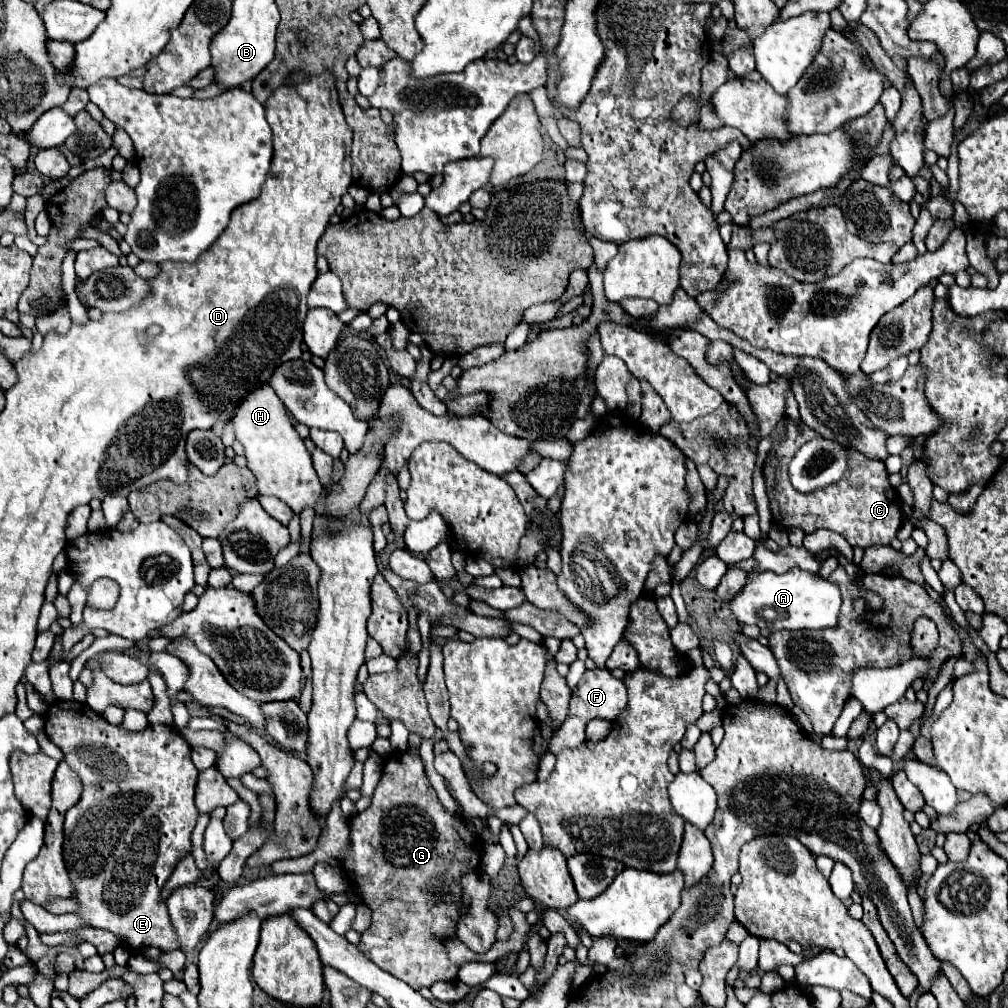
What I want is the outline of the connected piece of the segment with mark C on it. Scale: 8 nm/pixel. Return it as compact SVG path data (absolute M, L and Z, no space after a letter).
M784 418L784 428L786 434L772 444L768 458L764 462L764 482L770 500L772 522L778 524L780 528L792 528L792 526L802 528L806 534L818 528L826 528L842 534L850 546L860 546L860 548L868 548L874 544L890 544L890 540L896 536L902 524L902 508L900 508L902 500L888 482L888 472L884 462L870 460L864 454L852 450L848 452L848 468L838 482L802 494L790 482L788 464L802 444L820 438L820 434L804 426L804 422L796 424L790 418Z

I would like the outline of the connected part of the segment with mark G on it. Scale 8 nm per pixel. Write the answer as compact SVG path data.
M394 752L386 760L380 784L372 796L372 806L356 814L350 828L352 840L348 856L344 858L344 870L360 888L364 904L372 910L372 924L358 944L360 952L378 968L404 980L414 990L430 988L438 980L456 980L458 966L448 960L446 940L456 936L456 924L462 914L460 878L478 868L482 858L482 838L470 832L462 818L448 814L440 806L420 756L410 752Z

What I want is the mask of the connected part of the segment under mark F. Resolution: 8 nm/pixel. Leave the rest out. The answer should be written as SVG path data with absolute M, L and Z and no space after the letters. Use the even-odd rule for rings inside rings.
M586 670L586 674L582 676L582 680L578 682L578 686L572 690L570 696L570 710L568 710L568 718L564 720L564 724L558 728L558 732L554 732L554 736L548 742L548 752L558 754L562 750L570 750L576 748L584 742L584 728L590 720L594 718L604 718L604 720L614 720L624 708L626 708L626 686L622 680L614 678L608 670Z

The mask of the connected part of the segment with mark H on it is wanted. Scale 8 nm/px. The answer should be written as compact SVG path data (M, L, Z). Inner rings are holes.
M262 384L254 388L236 408L232 420L236 440L244 446L246 466L252 470L256 478L258 496L276 496L286 502L294 512L302 512L304 508L314 508L320 494L322 484L312 466L312 456L304 446L304 440L298 436L296 428L290 422L288 410L282 400L276 396L270 384Z

